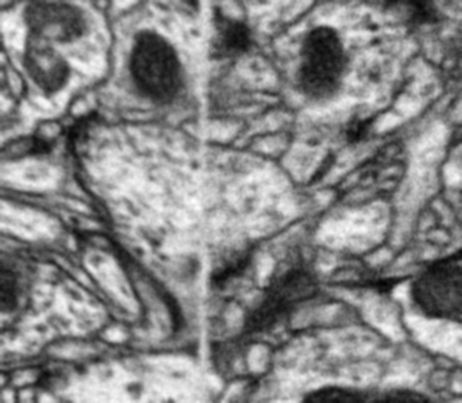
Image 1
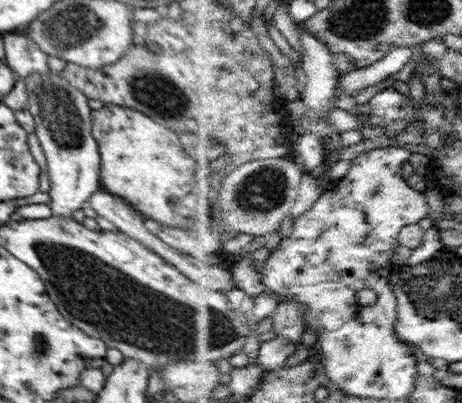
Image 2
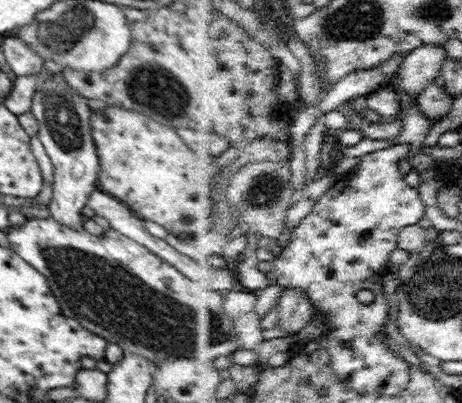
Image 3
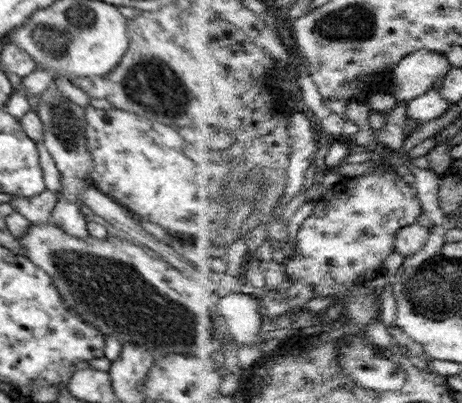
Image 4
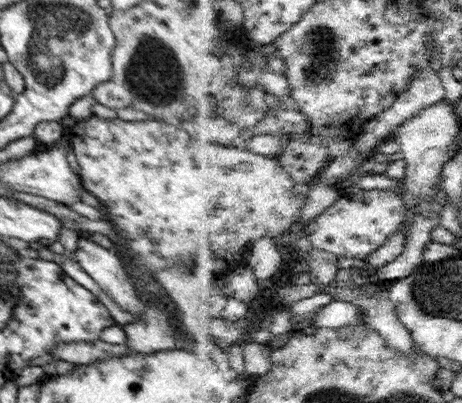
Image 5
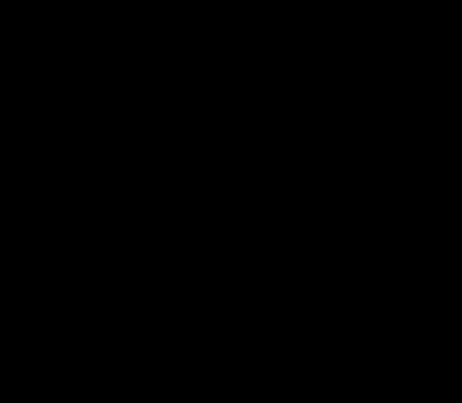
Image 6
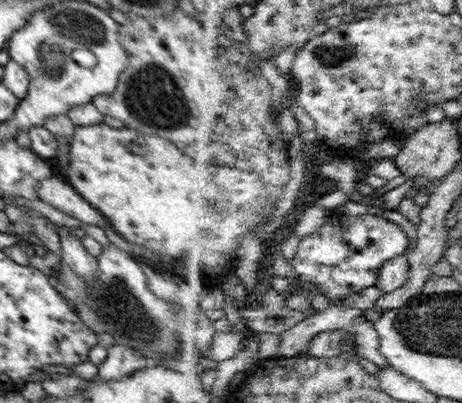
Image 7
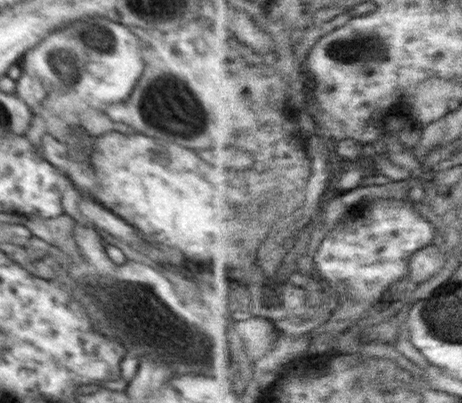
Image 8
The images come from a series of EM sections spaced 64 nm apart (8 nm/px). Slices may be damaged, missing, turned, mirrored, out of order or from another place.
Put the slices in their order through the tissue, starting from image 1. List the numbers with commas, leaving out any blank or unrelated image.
1, 5, 7, 8, 4, 3, 2

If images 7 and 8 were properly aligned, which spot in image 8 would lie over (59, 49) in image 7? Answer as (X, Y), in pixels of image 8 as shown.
(71, 62)

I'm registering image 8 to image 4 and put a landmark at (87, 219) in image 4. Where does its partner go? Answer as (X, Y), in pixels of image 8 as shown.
(104, 242)

